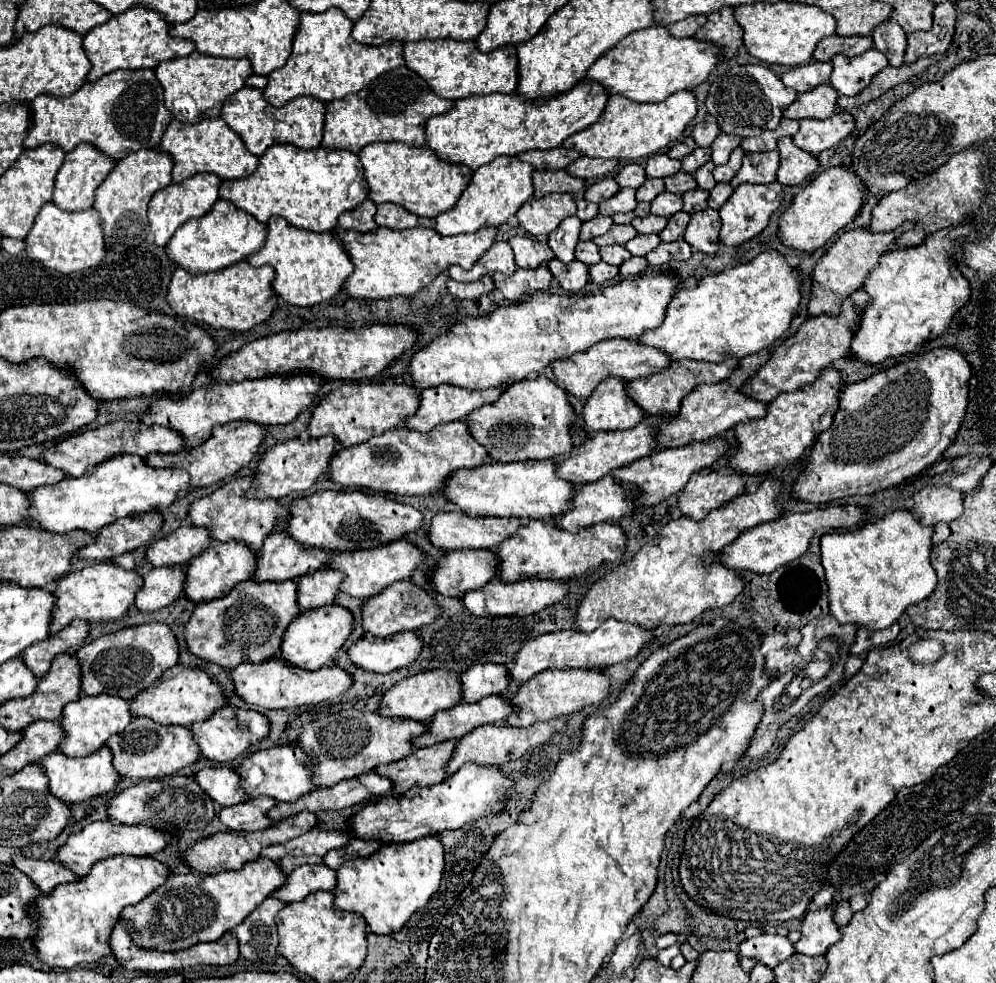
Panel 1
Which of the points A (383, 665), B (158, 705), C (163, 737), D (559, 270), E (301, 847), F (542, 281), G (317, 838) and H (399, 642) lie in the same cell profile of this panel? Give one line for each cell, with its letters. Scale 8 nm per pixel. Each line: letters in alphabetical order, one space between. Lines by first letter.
A H
B
C
D
E G
F

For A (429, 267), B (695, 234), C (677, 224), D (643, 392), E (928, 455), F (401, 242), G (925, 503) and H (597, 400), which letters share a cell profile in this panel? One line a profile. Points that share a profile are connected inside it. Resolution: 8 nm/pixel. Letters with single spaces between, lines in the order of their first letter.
A F
B
C
D
E
G
H

